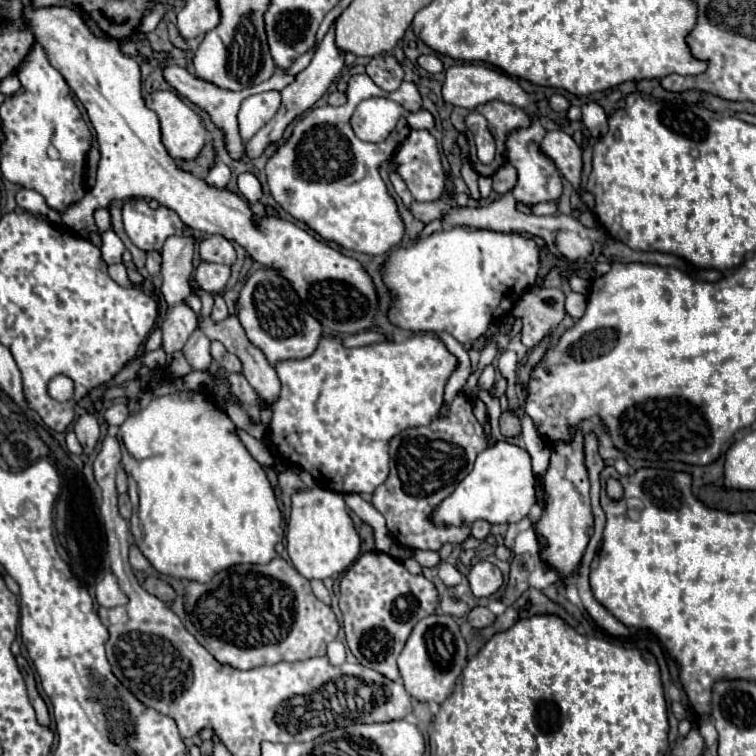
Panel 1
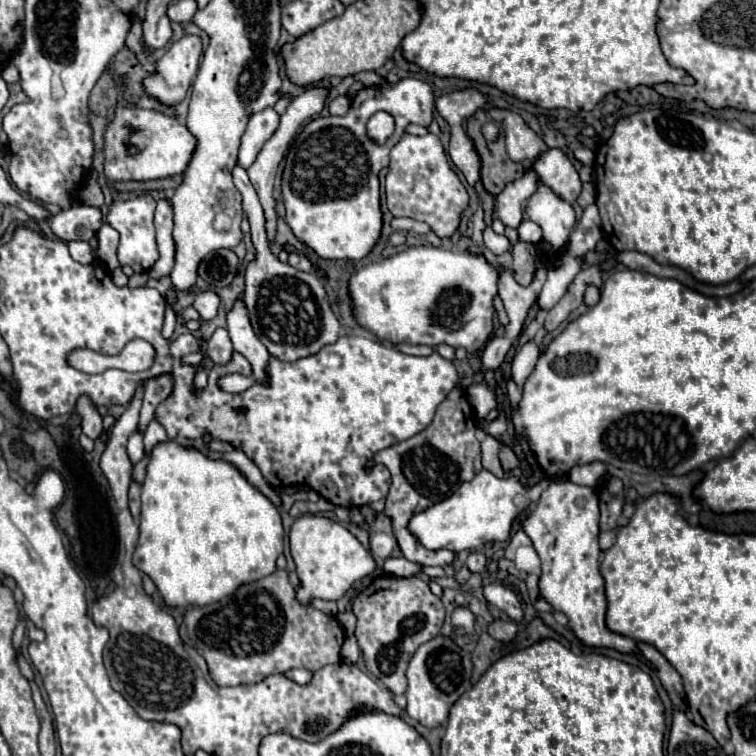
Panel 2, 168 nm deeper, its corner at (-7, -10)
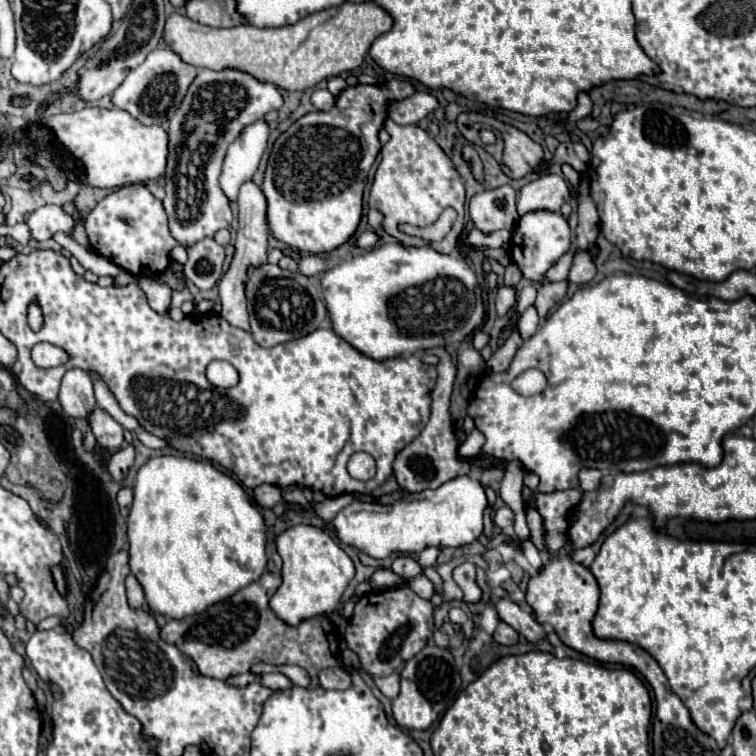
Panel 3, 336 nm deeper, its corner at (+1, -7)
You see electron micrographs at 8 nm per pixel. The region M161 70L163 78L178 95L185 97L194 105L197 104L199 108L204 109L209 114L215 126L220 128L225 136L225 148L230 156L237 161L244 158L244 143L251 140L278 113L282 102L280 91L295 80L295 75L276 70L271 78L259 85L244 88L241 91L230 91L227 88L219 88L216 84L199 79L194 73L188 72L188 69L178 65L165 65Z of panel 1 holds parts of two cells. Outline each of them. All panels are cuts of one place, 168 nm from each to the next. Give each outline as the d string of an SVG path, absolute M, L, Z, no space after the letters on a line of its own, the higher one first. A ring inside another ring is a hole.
M165 65L161 68L161 70L163 78L169 85L173 87L174 91L177 92L178 95L185 97L194 105L197 104L199 108L204 109L207 114L209 114L209 117L214 122L215 126L220 128L223 132L223 135L225 136L225 148L228 150L228 153L230 153L230 156L237 161L244 158L244 143L243 140L241 140L239 134L237 120L238 111L242 106L241 103L246 100L248 96L253 94L259 94L267 90L282 91L284 88L286 88L286 86L288 86L288 84L292 84L292 82L295 80L295 75L276 70L271 78L264 81L263 83L260 83L259 85L254 85L250 88L244 88L244 90L241 91L230 91L227 90L227 88L219 88L219 86L216 86L216 84L199 79L198 76L194 75L194 73L188 72L188 69L183 67L181 68L178 65Z
M267 90L248 96L238 111L239 134L243 143L251 140L280 109L282 98L279 90Z

